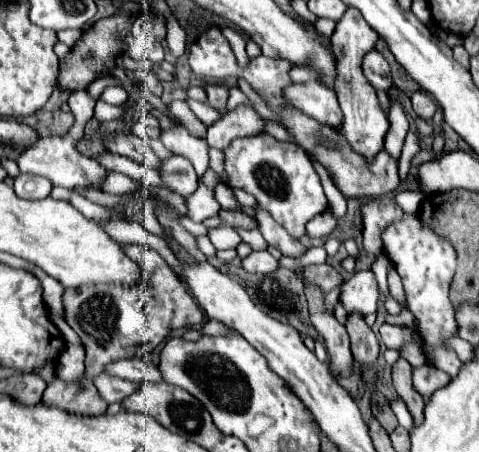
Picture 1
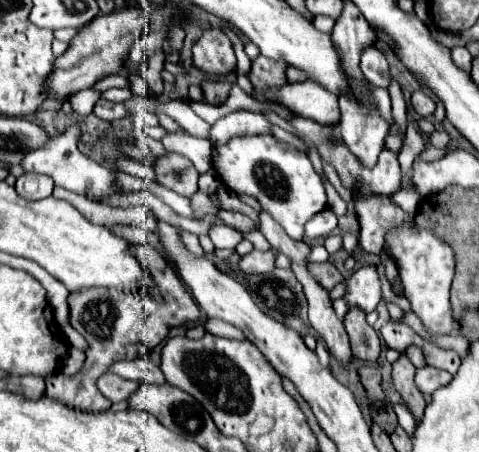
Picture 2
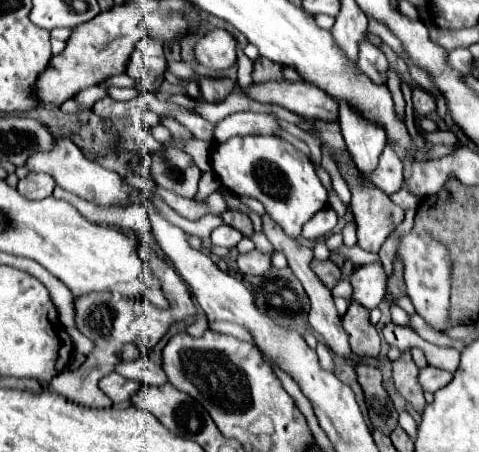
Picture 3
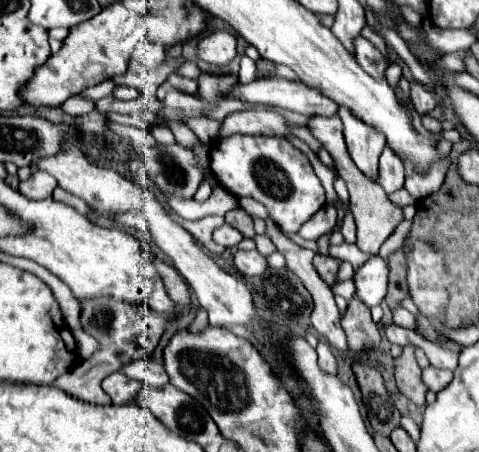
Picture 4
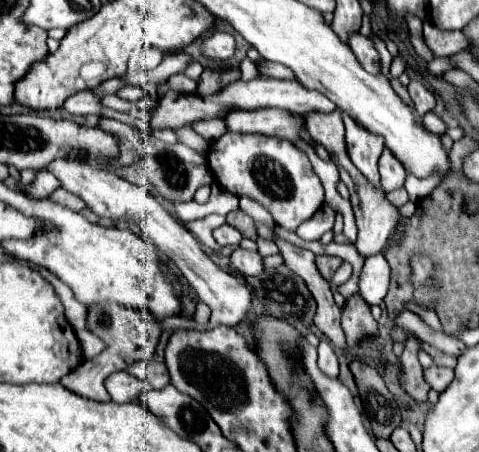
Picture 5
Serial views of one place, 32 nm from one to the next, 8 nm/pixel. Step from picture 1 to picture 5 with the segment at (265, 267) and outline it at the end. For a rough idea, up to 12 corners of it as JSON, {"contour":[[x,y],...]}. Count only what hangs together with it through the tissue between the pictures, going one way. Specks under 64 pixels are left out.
{"contour":[[236,248],[230,256],[232,266],[242,276],[264,272],[258,252]]}

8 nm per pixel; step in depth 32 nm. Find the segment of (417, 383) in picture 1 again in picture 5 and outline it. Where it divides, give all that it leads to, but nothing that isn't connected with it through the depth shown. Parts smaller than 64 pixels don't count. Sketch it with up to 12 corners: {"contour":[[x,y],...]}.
{"contour":[[430,366],[424,380],[442,392],[454,378],[452,368]]}

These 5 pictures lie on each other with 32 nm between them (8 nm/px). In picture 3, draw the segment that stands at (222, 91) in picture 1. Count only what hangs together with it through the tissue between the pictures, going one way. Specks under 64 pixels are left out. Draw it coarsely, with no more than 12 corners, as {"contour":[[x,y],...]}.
{"contour":[[202,78],[200,92],[206,102],[222,102],[236,82]]}

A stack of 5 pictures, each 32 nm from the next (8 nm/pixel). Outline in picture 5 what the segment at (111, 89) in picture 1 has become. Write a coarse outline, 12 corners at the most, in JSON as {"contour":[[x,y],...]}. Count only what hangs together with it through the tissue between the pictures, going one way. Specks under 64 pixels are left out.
{"contour":[[124,86],[116,92],[122,100],[138,102],[144,96],[138,86]]}

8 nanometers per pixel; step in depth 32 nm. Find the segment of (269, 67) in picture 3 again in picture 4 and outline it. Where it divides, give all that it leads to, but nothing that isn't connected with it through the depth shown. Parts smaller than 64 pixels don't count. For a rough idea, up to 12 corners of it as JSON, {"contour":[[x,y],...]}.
{"contour":[[260,58],[256,78],[272,78],[274,64]]}

